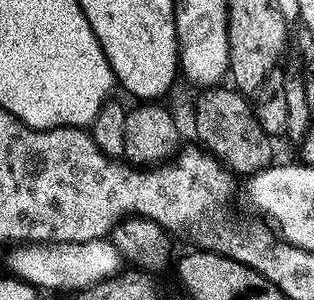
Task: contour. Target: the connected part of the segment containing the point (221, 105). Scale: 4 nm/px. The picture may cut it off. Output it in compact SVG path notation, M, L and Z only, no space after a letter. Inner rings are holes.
M208 87L196 101L196 110L192 113L192 121L196 124L195 140L223 163L233 174L251 175L260 173L273 164L273 138L262 131L262 123L258 123L253 102L245 94L237 93L235 88Z

